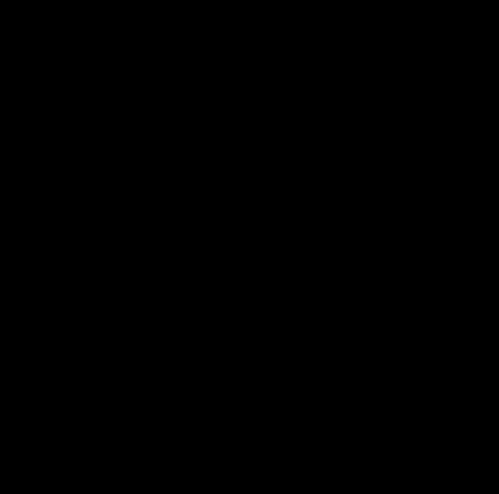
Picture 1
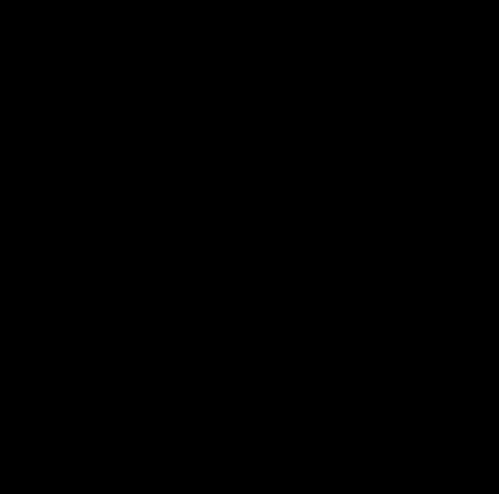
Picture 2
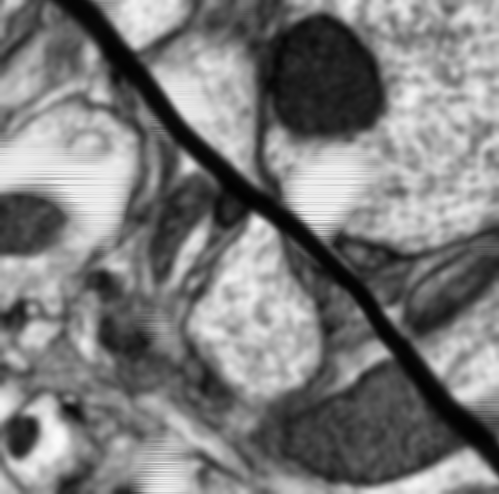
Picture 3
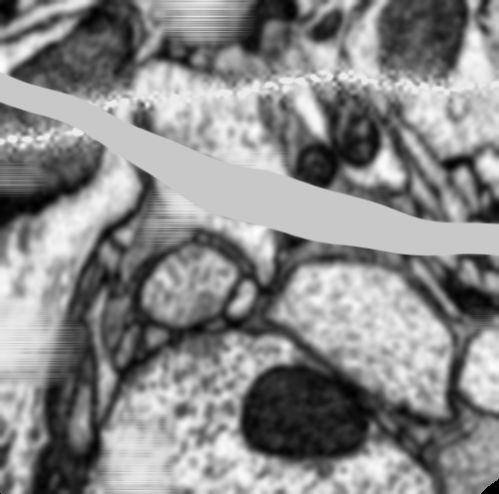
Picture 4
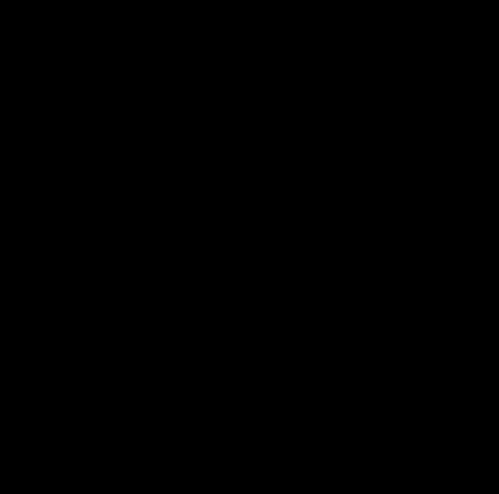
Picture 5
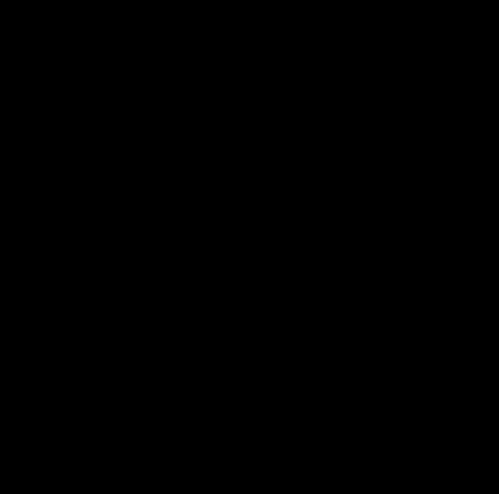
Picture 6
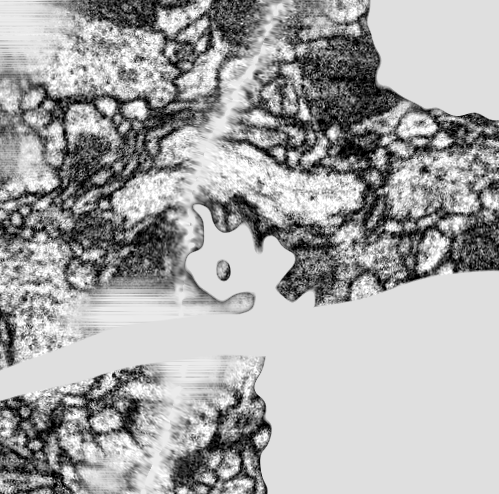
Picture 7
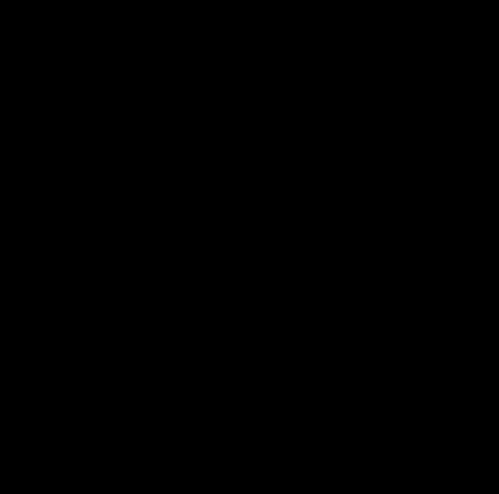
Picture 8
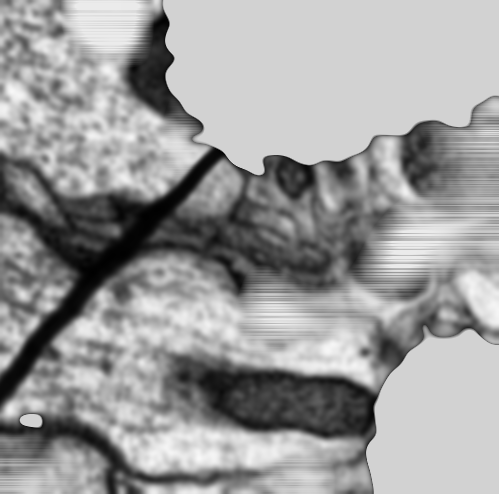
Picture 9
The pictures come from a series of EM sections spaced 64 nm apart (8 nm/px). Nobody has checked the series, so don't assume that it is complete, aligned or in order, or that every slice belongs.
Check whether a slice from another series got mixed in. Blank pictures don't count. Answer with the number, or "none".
7

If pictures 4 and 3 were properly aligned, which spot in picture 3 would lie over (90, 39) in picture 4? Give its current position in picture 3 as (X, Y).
(294, 453)

